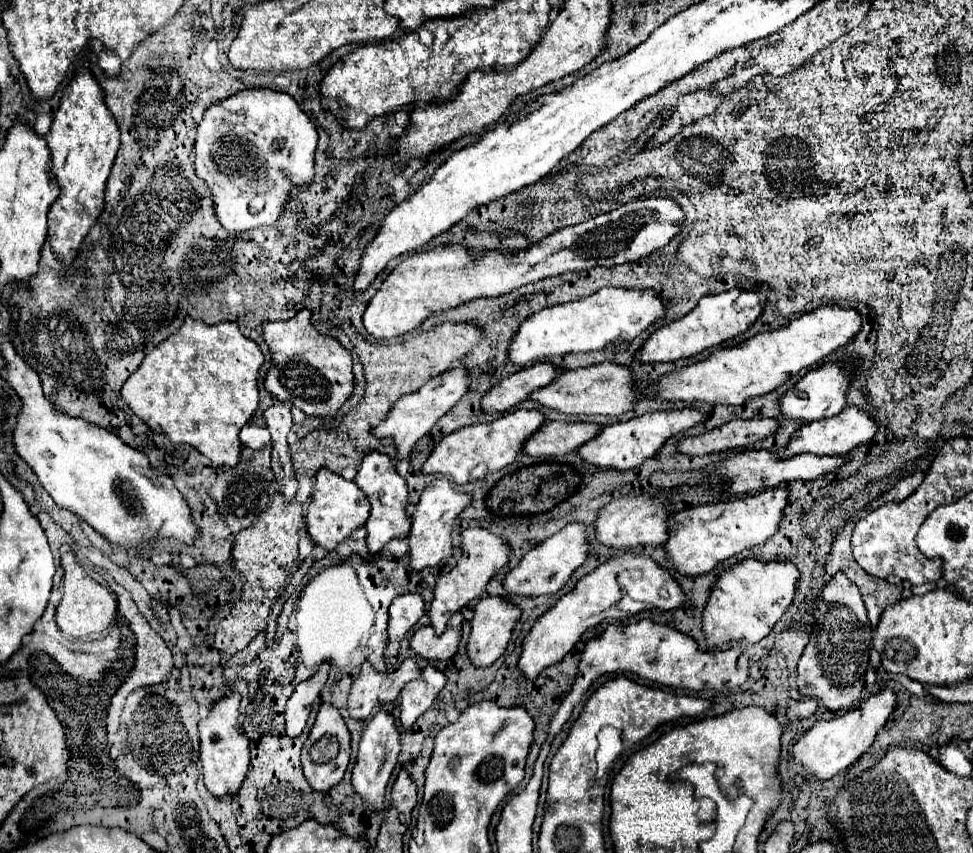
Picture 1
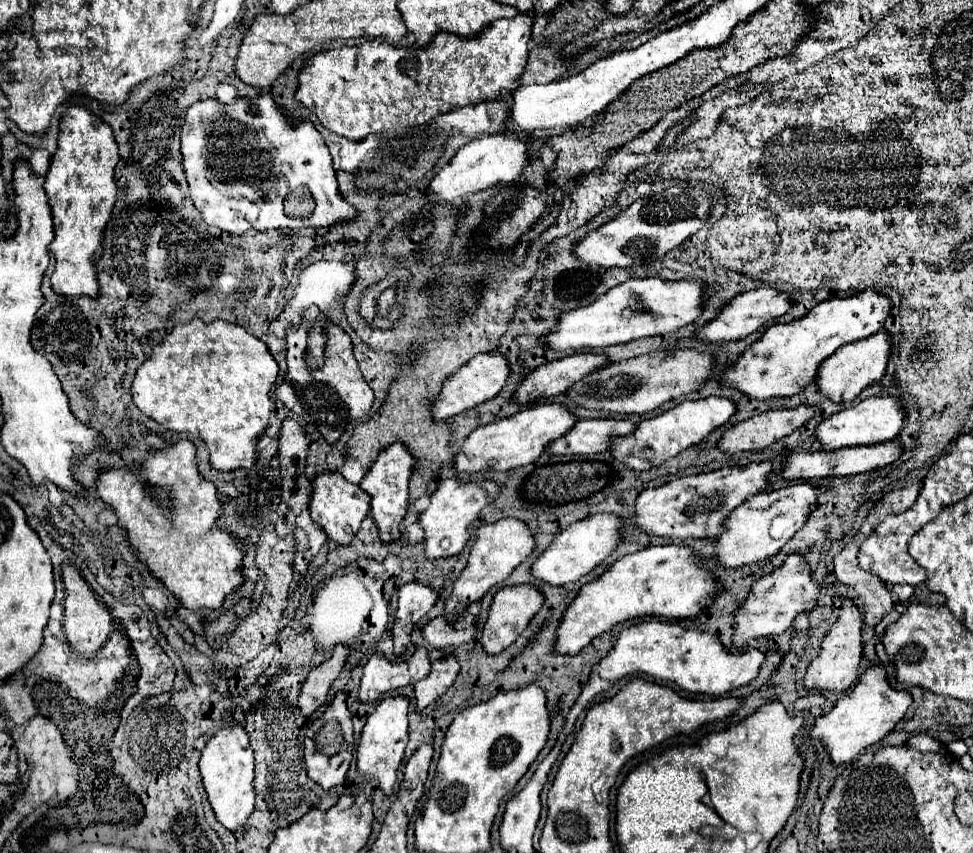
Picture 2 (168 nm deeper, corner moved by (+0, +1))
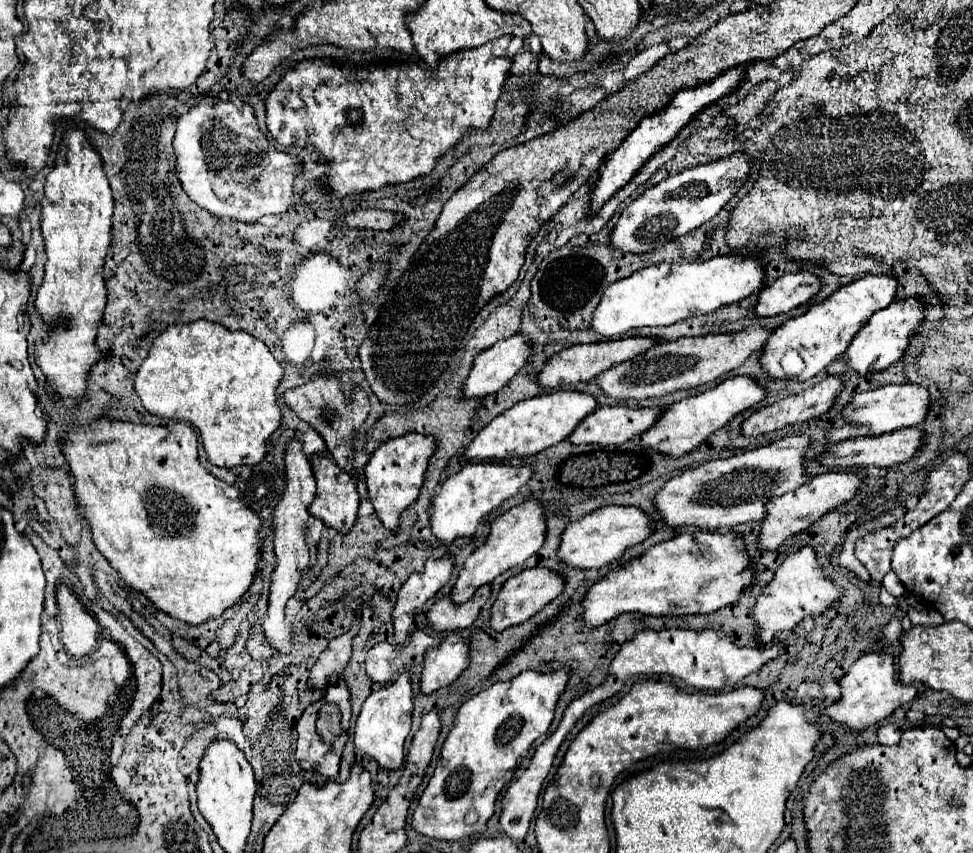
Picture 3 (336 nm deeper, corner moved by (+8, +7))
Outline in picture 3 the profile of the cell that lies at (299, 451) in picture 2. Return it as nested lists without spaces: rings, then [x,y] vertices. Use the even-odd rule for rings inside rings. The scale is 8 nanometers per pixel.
[[[291,440],[287,444],[285,454],[285,474],[287,474],[287,488],[281,498],[281,502],[275,508],[275,520],[273,520],[273,544],[275,544],[275,556],[277,556],[277,568],[271,574],[271,588],[269,588],[269,608],[267,616],[263,620],[265,630],[265,642],[277,652],[277,654],[289,654],[291,650],[291,638],[293,628],[285,624],[285,604],[289,598],[295,596],[295,590],[303,578],[305,568],[309,566],[309,546],[305,540],[305,526],[309,520],[309,504],[315,498],[315,478],[311,472],[311,464],[301,452],[301,444],[297,440]]]

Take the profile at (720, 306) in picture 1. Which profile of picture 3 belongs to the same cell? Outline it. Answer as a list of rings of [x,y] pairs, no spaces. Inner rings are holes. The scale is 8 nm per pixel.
[[[809,270],[785,274],[777,278],[771,286],[763,288],[755,312],[759,316],[777,316],[781,312],[791,312],[793,308],[807,304],[819,290],[819,276]]]

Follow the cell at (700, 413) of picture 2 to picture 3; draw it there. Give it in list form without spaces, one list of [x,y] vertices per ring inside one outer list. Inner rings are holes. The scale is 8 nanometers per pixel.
[[[753,376],[727,378],[711,390],[705,390],[701,394],[675,402],[671,408],[667,408],[663,412],[663,416],[657,420],[657,424],[649,432],[641,434],[641,442],[667,456],[687,454],[687,452],[695,450],[701,442],[705,442],[713,432],[727,426],[727,422],[733,420],[737,414],[759,404],[765,396],[767,396],[767,390],[761,388]]]

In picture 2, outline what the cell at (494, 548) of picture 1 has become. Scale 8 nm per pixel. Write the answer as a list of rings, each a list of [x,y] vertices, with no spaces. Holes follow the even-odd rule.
[[[503,518],[495,524],[481,524],[479,528],[475,528],[475,544],[471,548],[469,562],[453,582],[451,596],[445,600],[445,618],[453,622],[467,610],[469,604],[479,602],[491,586],[509,578],[511,572],[531,554],[533,546],[535,542],[531,530],[527,528],[525,522],[517,518]]]

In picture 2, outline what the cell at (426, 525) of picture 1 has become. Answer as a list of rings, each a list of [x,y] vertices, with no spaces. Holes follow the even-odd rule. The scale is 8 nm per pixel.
[[[457,478],[441,480],[439,488],[431,496],[429,508],[419,514],[419,522],[425,530],[425,558],[437,560],[447,556],[457,556],[463,550],[465,542],[469,540],[467,526],[497,496],[497,492],[499,486],[489,480],[481,480],[481,482],[463,482]]]

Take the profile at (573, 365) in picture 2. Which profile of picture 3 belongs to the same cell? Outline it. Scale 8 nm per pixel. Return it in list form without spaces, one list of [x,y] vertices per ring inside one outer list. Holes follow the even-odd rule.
[[[629,336],[629,338],[609,340],[609,342],[595,342],[595,344],[577,344],[577,346],[561,350],[561,354],[555,354],[541,370],[539,382],[545,388],[559,388],[565,384],[587,382],[587,380],[597,378],[601,372],[609,370],[615,364],[621,364],[621,362],[627,362],[627,360],[639,356],[639,354],[645,354],[655,344],[657,344],[657,338],[647,338],[647,336]]]

